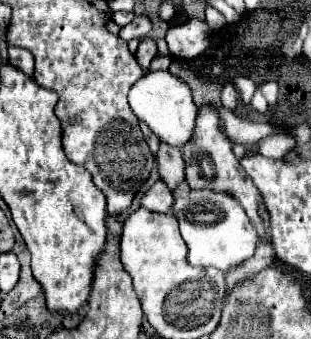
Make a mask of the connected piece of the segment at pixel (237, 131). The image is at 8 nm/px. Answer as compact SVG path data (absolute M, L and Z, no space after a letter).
M221 109L221 131L227 135L227 139L231 143L239 143L239 145L253 145L259 139L275 133L277 129L271 127L269 123L257 123L257 121L249 121L249 119L241 119L237 117L233 111Z

